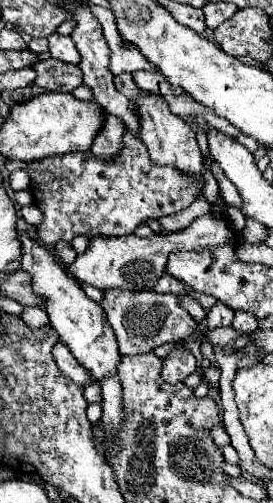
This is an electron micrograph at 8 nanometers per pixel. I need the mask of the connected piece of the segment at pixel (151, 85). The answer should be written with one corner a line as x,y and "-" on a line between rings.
138,70
132,74
134,76
134,82
138,88
142,90
148,90
148,92
154,92
154,94
182,94
180,88
176,86
170,86
164,76
160,76
158,72
150,72
150,70

